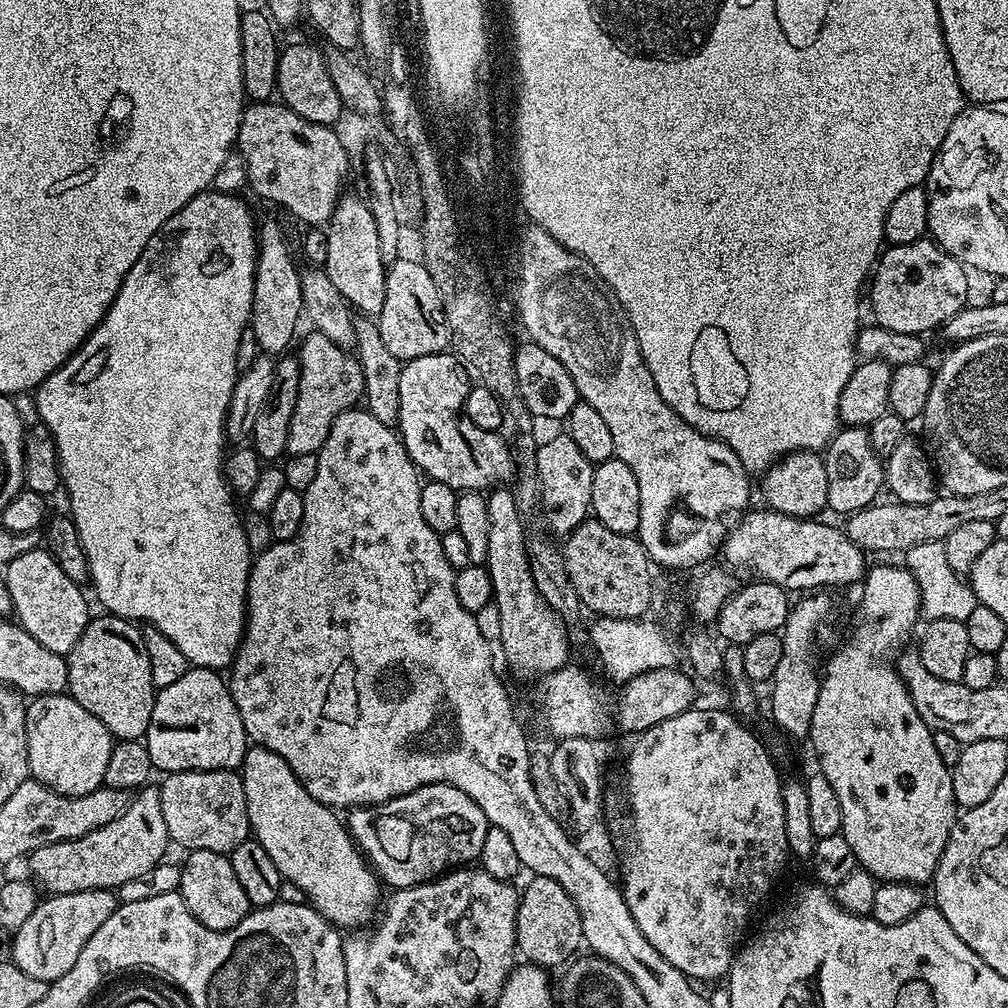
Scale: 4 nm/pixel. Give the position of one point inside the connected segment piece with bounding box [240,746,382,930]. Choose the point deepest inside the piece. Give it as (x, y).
(314, 851)

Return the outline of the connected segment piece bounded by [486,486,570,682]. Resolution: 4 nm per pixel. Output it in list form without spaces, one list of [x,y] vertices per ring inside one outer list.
[[[497,486],[487,493],[486,499],[490,510],[490,550],[486,567],[492,580],[492,600],[502,618],[502,634],[498,644],[504,647],[504,660],[509,670],[520,680],[536,682],[569,663],[570,632],[560,613],[547,599],[544,601],[543,594],[536,589],[529,541],[524,536],[524,520],[516,508],[513,489]]]

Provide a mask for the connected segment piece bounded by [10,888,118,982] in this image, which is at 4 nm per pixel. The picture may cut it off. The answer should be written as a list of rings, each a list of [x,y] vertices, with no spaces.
[[[91,888],[85,892],[48,896],[41,899],[37,908],[22,922],[22,926],[11,937],[11,963],[22,970],[22,974],[30,974],[30,978],[38,978],[51,982],[62,978],[74,962],[78,962],[78,954],[82,954],[82,946],[86,946],[86,938],[114,914],[118,897],[115,891],[107,888]]]

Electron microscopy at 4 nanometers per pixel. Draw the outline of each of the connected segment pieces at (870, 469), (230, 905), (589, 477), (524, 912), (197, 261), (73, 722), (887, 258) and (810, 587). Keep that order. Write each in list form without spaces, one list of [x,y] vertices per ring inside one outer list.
[[[841,427],[832,441],[823,449],[826,466],[826,498],[831,511],[851,514],[860,512],[870,504],[877,503],[876,496],[885,487],[884,460],[870,446],[867,428]]]
[[[214,850],[189,851],[184,860],[184,869],[180,872],[180,885],[178,891],[186,902],[190,914],[215,932],[228,932],[242,918],[246,918],[250,911],[250,905],[246,898],[246,890],[238,883],[238,874],[234,874],[234,866],[231,859],[225,853]]]
[[[566,434],[552,436],[548,441],[537,446],[537,478],[539,480],[539,507],[544,512],[544,520],[548,523],[547,531],[553,537],[564,538],[589,519],[592,507],[592,483],[594,474],[592,461],[578,450],[578,442],[574,442]]]
[[[532,876],[529,881],[520,892],[520,905],[516,911],[516,946],[519,955],[527,963],[538,964],[545,970],[559,969],[567,965],[584,944],[578,906],[574,906],[570,894],[566,894],[564,887],[554,882],[554,878]]]
[[[228,190],[200,192],[194,198],[190,198],[190,202],[186,202],[186,206],[182,206],[182,210],[178,210],[178,214],[170,217],[156,231],[154,238],[150,238],[146,250],[142,250],[142,254],[138,258],[138,262],[134,262],[130,274],[126,274],[126,278],[122,282],[122,286],[118,290],[114,302],[108,308],[108,312],[102,318],[100,325],[69,356],[68,361],[58,370],[54,370],[54,374],[50,374],[45,378],[39,388],[35,389],[34,392],[36,405],[38,406],[38,414],[40,415],[40,423],[44,424],[50,430],[50,434],[54,438],[56,457],[60,463],[60,483],[63,491],[68,491],[69,509],[67,508],[67,511],[70,513],[74,526],[78,530],[78,538],[82,542],[82,550],[86,554],[86,562],[88,563],[88,580],[90,581],[90,585],[92,584],[93,590],[96,591],[96,596],[100,599],[101,606],[104,607],[103,611],[113,616],[119,616],[122,620],[131,620],[133,622],[145,620],[143,623],[147,627],[157,628],[162,634],[166,634],[166,638],[170,638],[170,642],[174,642],[174,646],[178,646],[178,650],[182,650],[182,654],[188,660],[189,665],[197,668],[214,668],[217,670],[227,669],[231,665],[232,658],[236,654],[236,649],[240,646],[240,640],[244,637],[244,621],[248,606],[248,575],[252,569],[252,561],[254,559],[254,551],[248,545],[245,521],[242,519],[242,516],[236,513],[236,504],[232,501],[234,492],[229,485],[227,476],[224,474],[224,462],[226,459],[226,447],[224,448],[224,444],[226,445],[226,421],[228,418],[228,407],[230,406],[230,394],[234,390],[234,382],[238,375],[236,371],[238,342],[242,338],[244,331],[249,327],[252,318],[252,299],[254,298],[254,278],[256,277],[256,257],[258,255],[257,221],[252,221],[252,212],[248,209],[247,202],[239,200],[236,196],[239,195],[233,194]]]
[[[38,696],[26,704],[26,750],[31,779],[63,796],[90,794],[101,787],[114,738],[74,697]]]
[[[925,238],[923,240],[919,240],[918,242],[910,242],[909,244],[894,244],[885,247],[883,251],[881,251],[874,265],[874,271],[870,276],[870,288],[872,284],[872,312],[876,315],[873,316],[875,323],[880,324],[886,330],[898,330],[902,334],[928,334],[928,331],[930,331],[931,328],[939,329],[950,318],[954,318],[954,314],[958,314],[969,303],[967,275],[969,276],[969,273],[966,271],[964,265],[959,264],[958,261],[950,254],[943,252],[943,250],[941,250],[931,239]]]
[[[771,510],[752,511],[745,511],[737,520],[736,527],[724,539],[722,557],[724,556],[725,562],[729,564],[729,569],[741,568],[744,572],[753,572],[757,581],[777,584],[779,588],[792,594],[831,590],[830,588],[840,588],[843,584],[859,585],[863,581],[866,575],[866,553],[849,538],[843,527],[835,528],[832,524],[819,524],[821,521],[816,518],[787,516]]]

